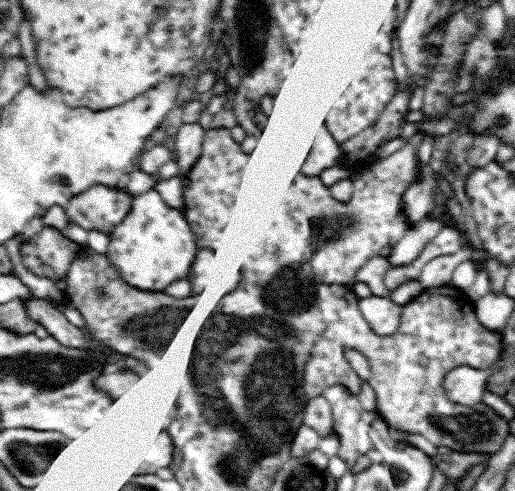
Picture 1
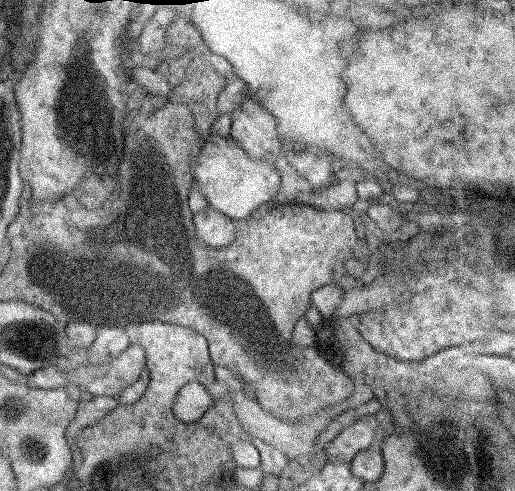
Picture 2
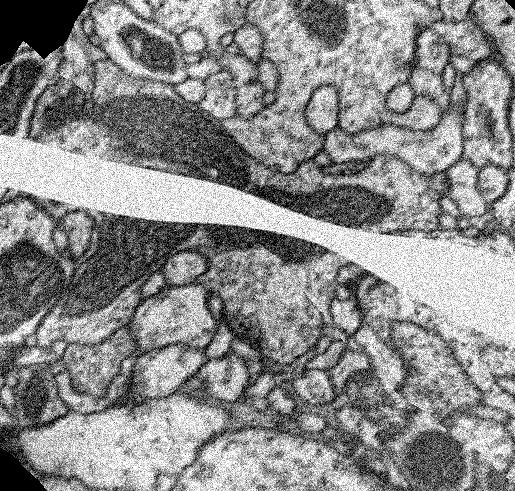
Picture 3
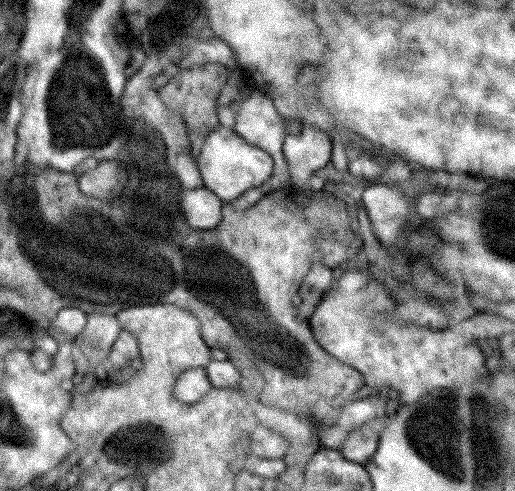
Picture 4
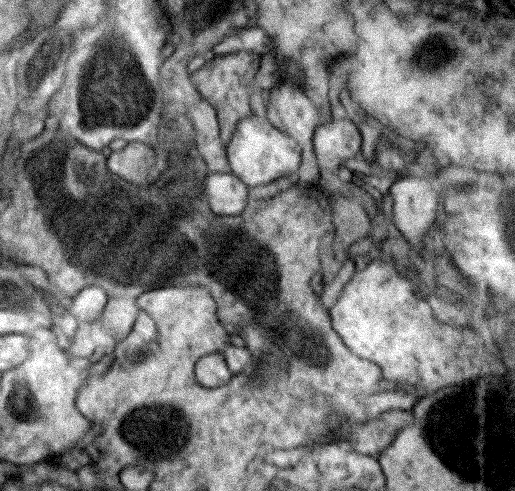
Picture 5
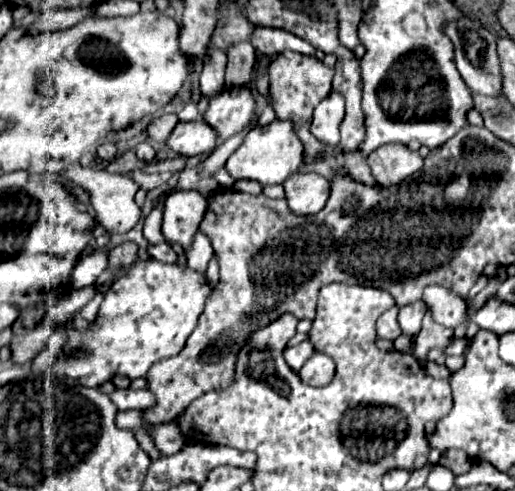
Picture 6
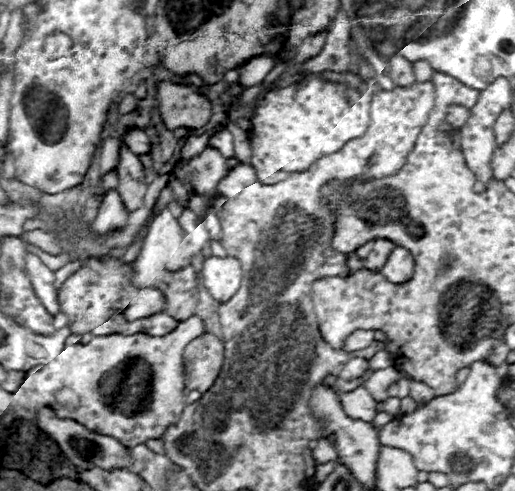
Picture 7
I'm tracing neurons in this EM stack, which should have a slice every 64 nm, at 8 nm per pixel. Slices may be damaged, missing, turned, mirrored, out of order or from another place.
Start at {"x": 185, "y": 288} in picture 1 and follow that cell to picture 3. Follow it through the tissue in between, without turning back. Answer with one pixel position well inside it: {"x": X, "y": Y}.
{"x": 152, "y": 286}

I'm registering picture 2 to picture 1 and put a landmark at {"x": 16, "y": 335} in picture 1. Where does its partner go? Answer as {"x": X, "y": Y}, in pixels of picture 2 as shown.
{"x": 112, "y": 64}

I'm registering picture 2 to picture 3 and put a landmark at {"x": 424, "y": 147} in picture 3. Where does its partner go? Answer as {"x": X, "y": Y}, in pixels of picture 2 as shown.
{"x": 293, "y": 446}

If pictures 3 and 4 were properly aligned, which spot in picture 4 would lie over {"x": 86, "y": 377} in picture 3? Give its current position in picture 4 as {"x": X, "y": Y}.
{"x": 196, "y": 71}

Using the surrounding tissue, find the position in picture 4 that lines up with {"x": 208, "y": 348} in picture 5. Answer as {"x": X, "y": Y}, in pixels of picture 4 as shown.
{"x": 189, "y": 363}

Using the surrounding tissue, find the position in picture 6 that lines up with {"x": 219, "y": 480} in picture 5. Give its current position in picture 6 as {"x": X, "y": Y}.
{"x": 311, "y": 479}

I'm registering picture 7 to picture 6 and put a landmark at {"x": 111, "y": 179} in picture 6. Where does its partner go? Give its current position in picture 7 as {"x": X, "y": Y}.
{"x": 164, "y": 104}

